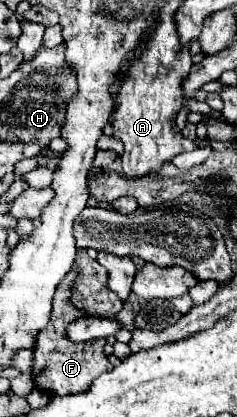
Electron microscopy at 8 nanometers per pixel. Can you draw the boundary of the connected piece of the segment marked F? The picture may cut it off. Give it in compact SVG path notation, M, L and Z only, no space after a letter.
M76 264L72 266L70 274L62 280L62 284L56 290L54 302L52 302L52 316L48 326L38 334L36 346L34 346L34 366L32 366L32 380L38 390L48 394L50 398L54 396L66 396L66 394L80 394L86 392L98 374L112 370L114 366L108 362L104 354L106 340L90 340L90 342L70 342L66 340L66 326L78 318L84 318L86 314L78 310L70 298L72 298L72 288L74 288L74 278L78 274Z

